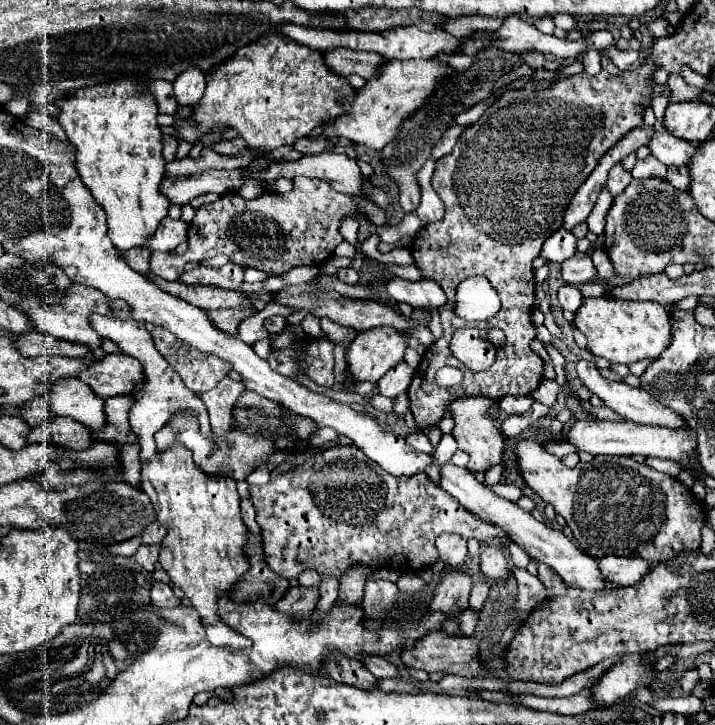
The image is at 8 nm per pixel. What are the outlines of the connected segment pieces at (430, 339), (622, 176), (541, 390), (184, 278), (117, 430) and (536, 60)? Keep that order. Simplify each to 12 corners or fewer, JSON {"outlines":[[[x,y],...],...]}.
{"outlines":[[[419,326],[411,329],[415,336],[426,348],[435,341],[428,327]],[[615,164],[609,170],[607,188],[613,196],[621,194],[633,176]],[[543,380],[531,392],[537,402],[553,406],[559,384]],[[233,262],[221,268],[183,272],[183,284],[209,284],[239,290],[245,268]],[[127,394],[105,400],[105,428],[93,440],[127,444]],[[539,52],[522,53],[523,64],[543,69],[545,57]]]}

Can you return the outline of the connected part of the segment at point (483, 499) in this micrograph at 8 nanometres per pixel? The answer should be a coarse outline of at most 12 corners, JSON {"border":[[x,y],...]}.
{"border":[[441,466],[441,488],[477,518],[501,526],[565,586],[617,590],[597,558],[475,474]]}

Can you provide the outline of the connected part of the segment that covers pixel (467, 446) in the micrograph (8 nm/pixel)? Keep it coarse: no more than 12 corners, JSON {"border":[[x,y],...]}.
{"border":[[463,396],[449,406],[467,468],[501,464],[505,440],[489,416],[495,400]]}

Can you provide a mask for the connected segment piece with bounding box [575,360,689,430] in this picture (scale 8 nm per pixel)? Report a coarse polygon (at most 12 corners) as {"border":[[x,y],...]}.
{"border":[[597,366],[575,370],[593,394],[625,420],[689,428],[681,416],[643,388],[605,380]]}

